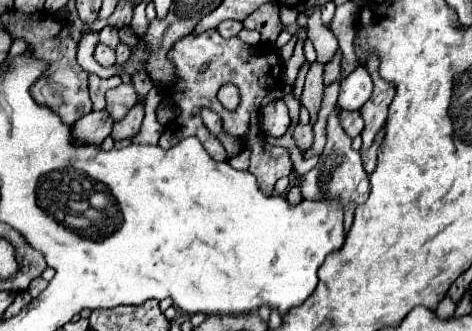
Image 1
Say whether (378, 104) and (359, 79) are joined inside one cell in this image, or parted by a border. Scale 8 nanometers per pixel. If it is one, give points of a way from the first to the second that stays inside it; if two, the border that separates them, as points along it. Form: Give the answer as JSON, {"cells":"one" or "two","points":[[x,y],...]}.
{"cells":"two","points":[[360,111],[360,108],[364,107],[364,104],[372,98],[373,94],[373,80],[366,67]]}

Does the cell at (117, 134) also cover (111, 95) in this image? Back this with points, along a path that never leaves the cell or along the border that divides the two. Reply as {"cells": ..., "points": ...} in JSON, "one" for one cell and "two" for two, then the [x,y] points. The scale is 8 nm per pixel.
{"cells":"two","points":[[114,122],[120,121],[122,118],[125,118],[126,114],[128,114],[128,112],[140,101]]}

